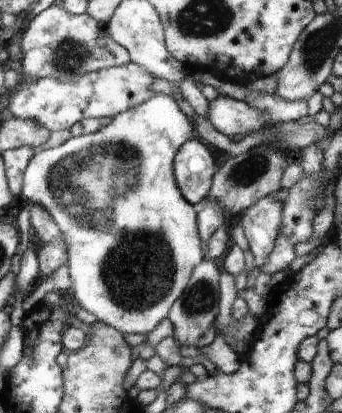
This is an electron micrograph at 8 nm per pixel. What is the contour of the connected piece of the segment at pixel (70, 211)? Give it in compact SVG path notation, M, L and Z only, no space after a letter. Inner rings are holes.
M155 92L143 104L116 114L109 124L93 133L72 136L63 144L50 149L33 149L33 156L24 170L22 195L29 204L41 205L53 217L61 231L67 253L65 265L70 274L73 296L97 321L116 328L124 335L149 334L168 315L171 305L185 292L193 269L204 260L197 224L197 207L183 198L173 172L174 156L182 144L193 138L193 127L190 117L185 115L173 97Z

